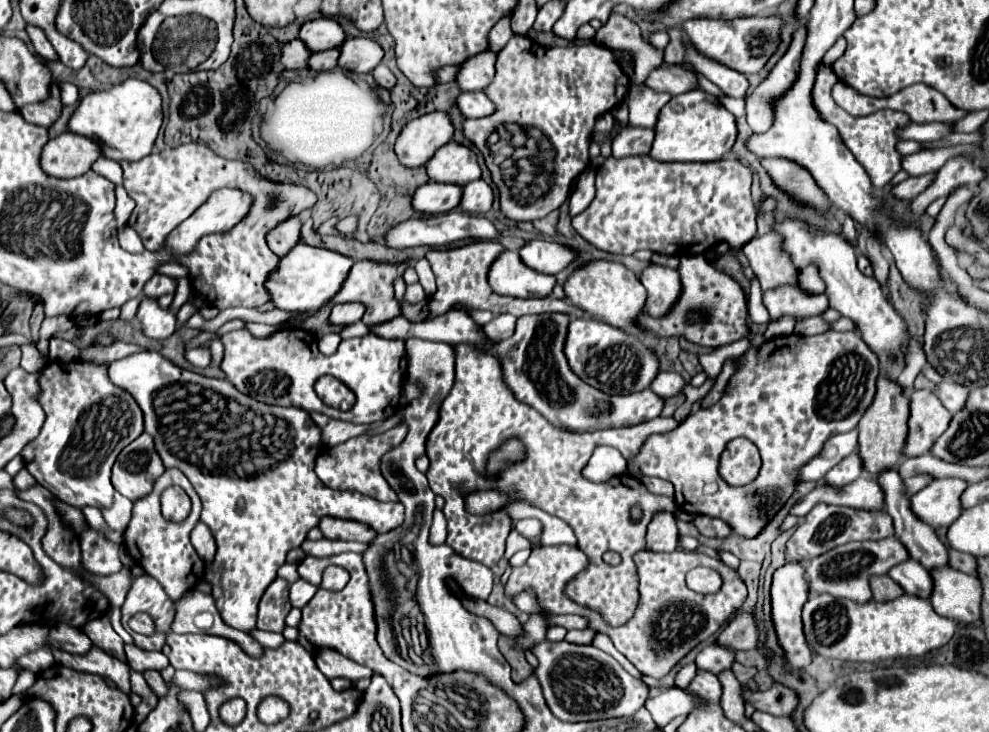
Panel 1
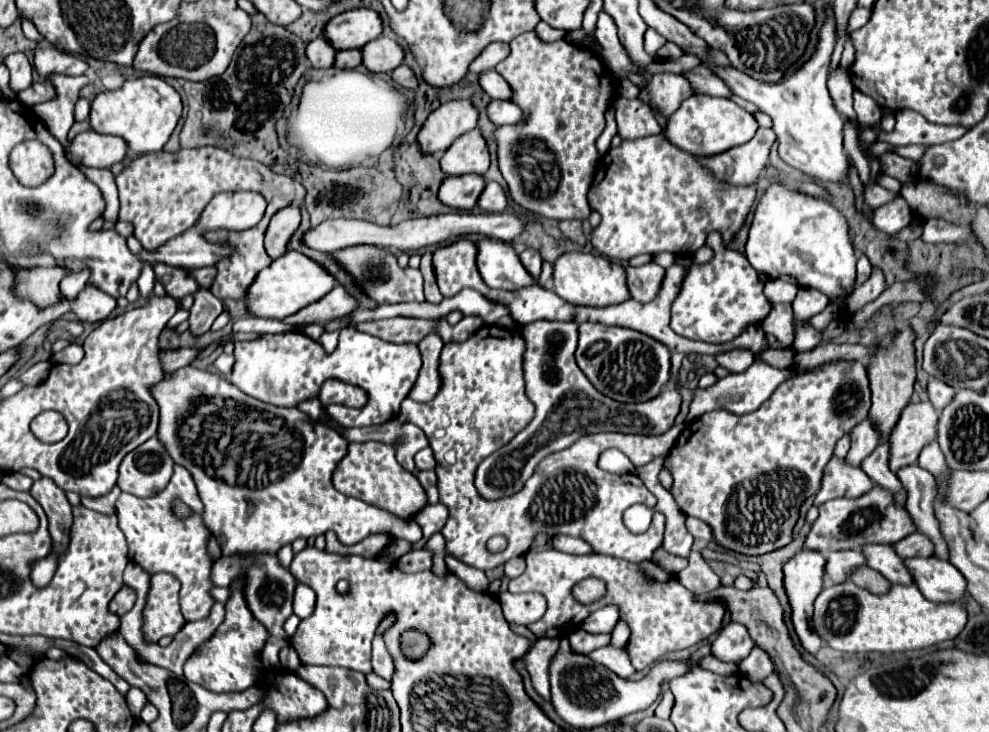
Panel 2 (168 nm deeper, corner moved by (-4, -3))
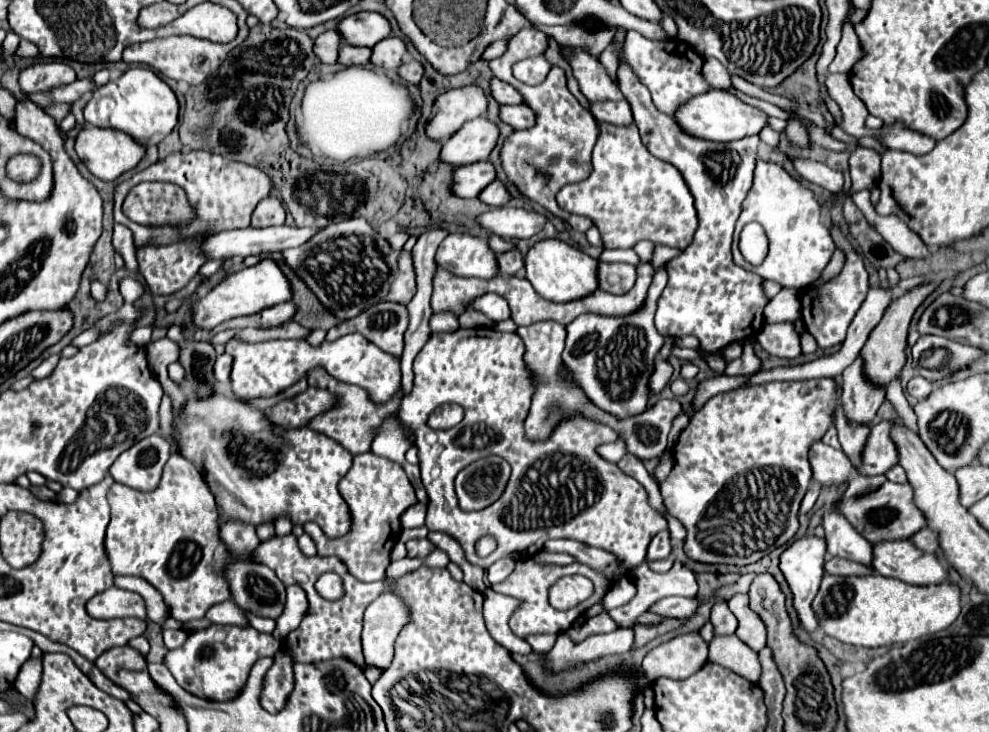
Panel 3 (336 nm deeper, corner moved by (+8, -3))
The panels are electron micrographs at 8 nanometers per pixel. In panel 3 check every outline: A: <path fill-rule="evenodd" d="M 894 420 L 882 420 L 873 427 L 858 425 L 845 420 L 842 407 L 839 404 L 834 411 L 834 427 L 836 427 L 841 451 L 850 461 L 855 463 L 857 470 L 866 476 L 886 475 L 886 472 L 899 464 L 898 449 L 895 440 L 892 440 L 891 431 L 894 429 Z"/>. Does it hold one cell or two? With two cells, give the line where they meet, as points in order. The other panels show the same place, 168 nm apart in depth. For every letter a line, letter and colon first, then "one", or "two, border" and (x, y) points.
A: two, border (871, 427), (865, 439), (859, 463), (856, 466)

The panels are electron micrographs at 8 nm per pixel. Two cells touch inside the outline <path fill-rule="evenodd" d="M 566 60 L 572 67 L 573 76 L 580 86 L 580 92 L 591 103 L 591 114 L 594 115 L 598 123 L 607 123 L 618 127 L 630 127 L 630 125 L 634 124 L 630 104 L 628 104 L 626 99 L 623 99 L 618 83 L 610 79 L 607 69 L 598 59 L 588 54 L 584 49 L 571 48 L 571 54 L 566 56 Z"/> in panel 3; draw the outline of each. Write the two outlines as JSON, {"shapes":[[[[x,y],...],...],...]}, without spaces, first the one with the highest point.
{"shapes":[[[[571,48],[571,54],[566,56],[566,60],[572,67],[580,92],[586,96],[589,103],[623,99],[618,83],[610,79],[605,66],[586,50]]],[[[626,99],[591,103],[590,108],[591,114],[598,123],[607,123],[618,127],[630,127],[634,124],[632,110]]]]}

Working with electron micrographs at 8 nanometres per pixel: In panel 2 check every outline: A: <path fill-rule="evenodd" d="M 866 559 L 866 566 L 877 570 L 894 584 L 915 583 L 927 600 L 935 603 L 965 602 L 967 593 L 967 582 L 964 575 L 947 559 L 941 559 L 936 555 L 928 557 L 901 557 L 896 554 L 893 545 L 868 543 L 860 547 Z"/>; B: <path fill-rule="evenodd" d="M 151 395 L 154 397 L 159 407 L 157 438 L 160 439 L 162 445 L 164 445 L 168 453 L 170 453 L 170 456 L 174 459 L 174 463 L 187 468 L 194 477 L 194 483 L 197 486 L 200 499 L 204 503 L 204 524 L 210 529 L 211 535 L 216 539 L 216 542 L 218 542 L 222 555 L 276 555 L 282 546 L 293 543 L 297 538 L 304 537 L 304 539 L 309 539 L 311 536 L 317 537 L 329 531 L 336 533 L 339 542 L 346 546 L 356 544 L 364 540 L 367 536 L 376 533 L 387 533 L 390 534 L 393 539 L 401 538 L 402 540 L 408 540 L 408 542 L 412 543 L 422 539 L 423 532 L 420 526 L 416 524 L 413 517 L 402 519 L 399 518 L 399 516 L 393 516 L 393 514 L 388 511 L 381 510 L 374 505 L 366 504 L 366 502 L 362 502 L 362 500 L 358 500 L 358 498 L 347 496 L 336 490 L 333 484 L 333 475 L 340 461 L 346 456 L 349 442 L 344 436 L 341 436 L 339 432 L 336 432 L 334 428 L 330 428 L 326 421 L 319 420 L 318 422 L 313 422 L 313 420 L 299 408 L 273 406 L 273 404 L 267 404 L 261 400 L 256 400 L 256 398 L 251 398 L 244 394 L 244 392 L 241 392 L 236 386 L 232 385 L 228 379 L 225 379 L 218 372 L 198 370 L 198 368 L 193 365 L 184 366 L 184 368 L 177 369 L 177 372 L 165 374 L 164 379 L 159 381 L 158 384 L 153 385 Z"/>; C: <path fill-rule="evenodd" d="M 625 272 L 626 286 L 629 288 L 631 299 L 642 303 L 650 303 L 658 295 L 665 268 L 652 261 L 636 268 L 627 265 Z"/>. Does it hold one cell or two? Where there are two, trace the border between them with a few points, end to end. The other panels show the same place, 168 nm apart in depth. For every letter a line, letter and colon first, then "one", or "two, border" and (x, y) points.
A: two, border (904, 558), (902, 562), (914, 582)
B: one
C: one

